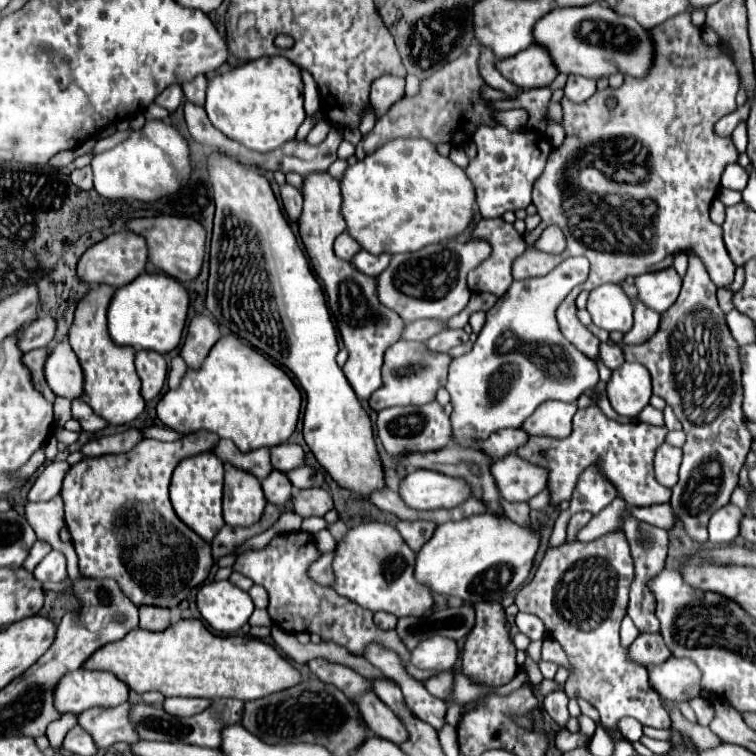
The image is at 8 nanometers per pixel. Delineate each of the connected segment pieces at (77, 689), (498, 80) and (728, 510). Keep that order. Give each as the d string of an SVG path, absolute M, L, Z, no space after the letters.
M77 669L55 687L59 713L81 713L91 707L115 707L129 701L129 687L109 671Z
M479 45L479 49L481 49L481 57L479 57L479 69L481 69L481 75L483 75L483 79L485 79L485 83L487 85L491 85L491 87L495 87L495 89L501 89L501 91L505 91L505 93L509 93L509 95L515 95L519 89L513 85L513 83L509 83L499 71L497 71L497 67L495 67L495 55L487 49L487 47L481 47Z
M729 503L723 509L715 511L709 521L709 541L717 545L729 545L739 535L739 523L743 519L743 511Z

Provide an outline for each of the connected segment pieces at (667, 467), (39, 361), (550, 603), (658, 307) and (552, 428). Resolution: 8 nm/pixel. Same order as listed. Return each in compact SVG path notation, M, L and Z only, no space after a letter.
M663 443L655 455L655 477L661 485L673 487L677 483L677 471L681 465L681 449Z
M43 347L43 349L33 349L33 351L29 351L29 353L23 355L23 363L25 363L25 365L31 369L31 373L33 373L35 389L41 391L47 401L55 401L55 393L51 391L51 387L47 385L47 381L45 381L45 377L43 377L45 359L47 359L47 347Z
M611 531L589 543L575 541L549 549L535 577L517 591L515 605L519 611L537 615L567 653L575 669L565 683L565 693L571 699L583 697L589 701L609 727L615 727L621 717L635 717L643 726L669 729L671 719L661 705L659 693L649 685L647 669L629 661L627 649L619 643L619 625L627 613L631 579L633 559L625 533Z
M671 267L661 269L659 273L639 275L635 279L635 285L639 289L639 299L651 309L663 313L675 303L681 291L681 277L677 275L675 267Z
M545 401L523 425L529 435L545 435L563 439L571 435L573 429L573 415L577 411L575 403L561 403L561 401Z

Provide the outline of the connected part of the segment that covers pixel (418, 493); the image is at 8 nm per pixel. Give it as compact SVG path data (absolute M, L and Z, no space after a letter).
M417 469L401 481L401 499L413 509L451 509L471 497L467 481Z

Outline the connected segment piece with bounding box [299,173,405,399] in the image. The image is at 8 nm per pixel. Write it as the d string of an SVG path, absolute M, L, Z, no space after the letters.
M313 173L305 179L303 185L303 215L299 219L299 235L305 243L307 255L313 263L317 277L323 281L329 309L337 319L337 327L343 339L345 349L349 351L349 359L343 367L347 381L359 399L369 399L369 395L381 387L381 365L383 353L389 345L397 343L403 333L405 321L393 309L381 305L377 297L377 279L359 273L349 261L335 257L333 241L345 229L346 223L341 215L341 189L339 181L335 181L329 173Z

